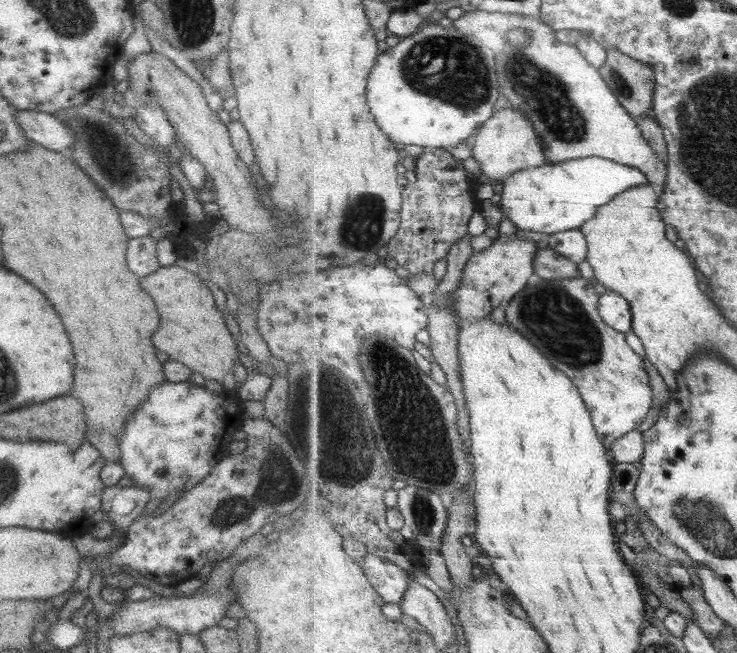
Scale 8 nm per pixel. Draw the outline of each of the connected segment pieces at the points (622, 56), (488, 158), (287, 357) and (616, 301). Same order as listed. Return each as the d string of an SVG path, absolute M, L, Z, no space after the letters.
M612 48L599 69L635 120L652 115L656 72L650 64L621 52L621 49Z
M505 108L484 123L472 139L473 157L480 165L482 174L499 187L507 176L526 169L547 165L547 151L536 128L517 110Z
M363 261L357 262L357 264L347 266L347 268L327 268L323 272L299 272L288 279L281 279L279 283L273 281L267 284L261 285L258 288L258 298L259 302L256 308L256 328L260 334L260 337L263 339L263 342L268 347L273 362L276 363L279 367L289 366L295 363L303 362L321 362L326 366L331 368L337 368L339 372L343 372L345 376L349 376L351 380L355 380L355 384L359 388L367 386L367 378L365 378L365 370L363 370L363 364L359 360L361 348L363 342L367 338L372 336L386 336L387 338L395 339L399 344L403 345L403 348L408 348L410 350L415 350L415 336L421 332L421 330L427 329L429 324L429 310L427 308L426 298L418 295L409 285L406 283L403 278L397 276L395 269L389 269L383 263L376 263L374 265L363 264Z
M612 290L600 295L602 319L619 332L629 334L633 328L632 308L629 301Z

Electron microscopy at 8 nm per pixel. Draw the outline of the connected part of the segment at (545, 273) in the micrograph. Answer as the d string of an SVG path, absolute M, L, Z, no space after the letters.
M551 248L539 249L534 258L536 278L555 280L579 278L577 263Z

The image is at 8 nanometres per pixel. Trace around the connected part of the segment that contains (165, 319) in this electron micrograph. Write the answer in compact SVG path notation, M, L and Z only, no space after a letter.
M177 265L159 267L155 272L139 278L141 288L153 298L157 312L159 312L159 320L161 326L159 330L155 330L151 334L151 342L157 350L165 352L169 358L185 364L187 368L191 368L192 372L203 376L205 379L221 382L225 372L232 372L233 364L238 361L238 348L236 342L229 336L221 314L217 312L213 298L207 290L207 285L200 277L195 277L191 272Z

